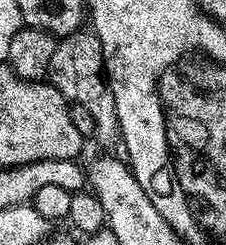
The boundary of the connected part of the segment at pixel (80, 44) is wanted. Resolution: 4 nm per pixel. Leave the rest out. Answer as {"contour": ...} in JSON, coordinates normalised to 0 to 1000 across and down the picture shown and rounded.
{"contour":[[[363,114],[288,155],[257,159],[226,261],[208,294],[221,347],[239,351],[288,408],[319,429],[372,433],[420,490],[425,539],[412,571],[456,608],[482,612],[531,584],[531,514],[522,506],[518,429],[478,363],[460,298],[465,233],[451,171],[412,127]]]}

